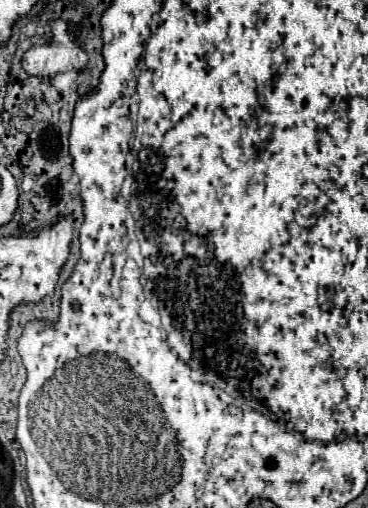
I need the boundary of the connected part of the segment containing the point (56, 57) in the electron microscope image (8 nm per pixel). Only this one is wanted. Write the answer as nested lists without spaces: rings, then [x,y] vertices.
[[[63,19],[53,21],[53,39],[49,45],[33,47],[23,55],[23,67],[29,75],[55,77],[63,71],[77,71],[77,67],[87,65],[87,55],[75,43],[71,25]]]

